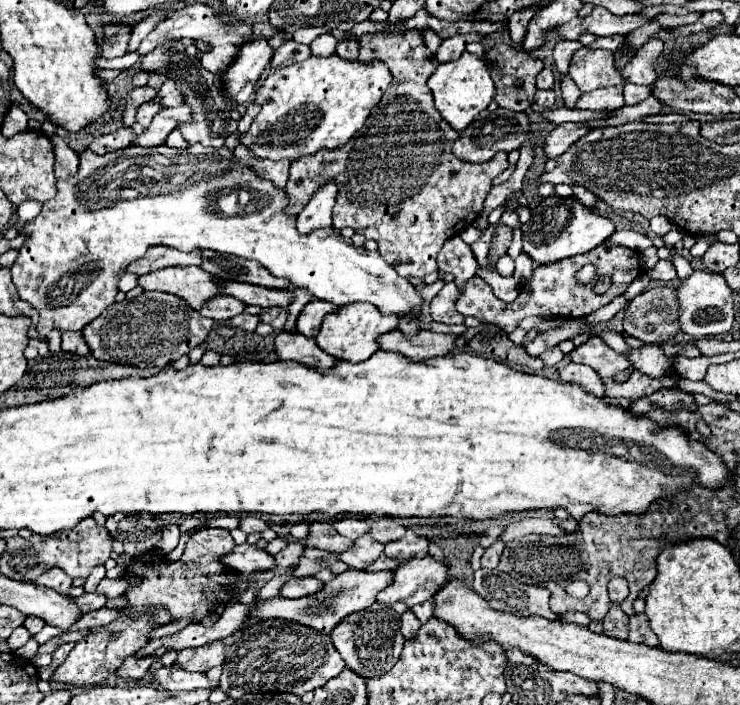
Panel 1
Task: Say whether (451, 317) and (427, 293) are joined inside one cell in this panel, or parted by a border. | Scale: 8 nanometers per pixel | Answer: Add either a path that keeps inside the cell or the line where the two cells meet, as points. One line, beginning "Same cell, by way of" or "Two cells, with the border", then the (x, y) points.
Two cells, with the border (430, 303), (431, 300), (435, 298), (435, 296), (437, 296), (437, 294), (443, 289), (443, 286), (446, 284)

